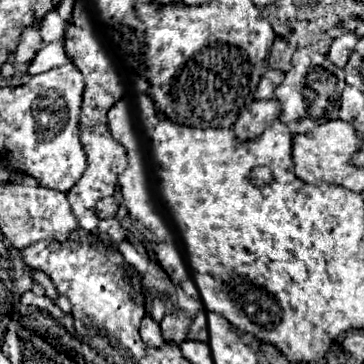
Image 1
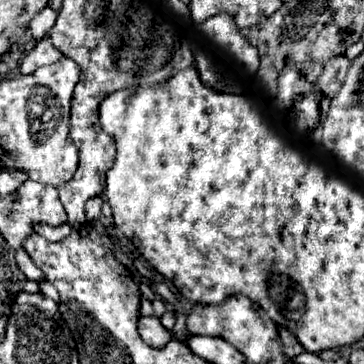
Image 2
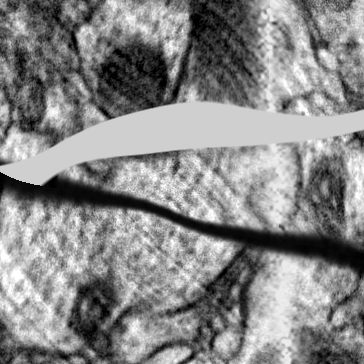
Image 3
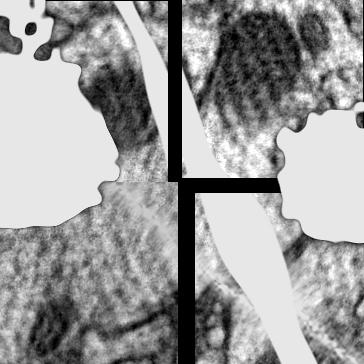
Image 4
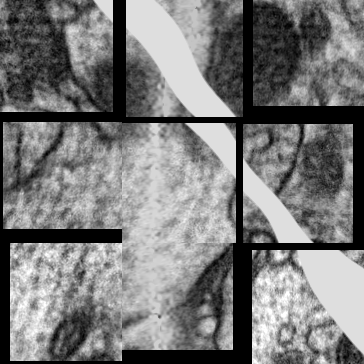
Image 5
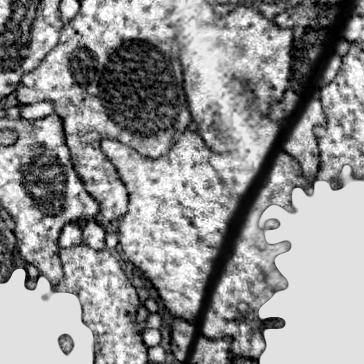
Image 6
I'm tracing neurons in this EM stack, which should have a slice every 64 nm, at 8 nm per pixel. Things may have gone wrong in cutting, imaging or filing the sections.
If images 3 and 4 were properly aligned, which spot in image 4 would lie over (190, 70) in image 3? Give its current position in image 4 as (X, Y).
(214, 87)

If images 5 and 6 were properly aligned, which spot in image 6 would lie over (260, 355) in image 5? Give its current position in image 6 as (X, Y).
(114, 341)

